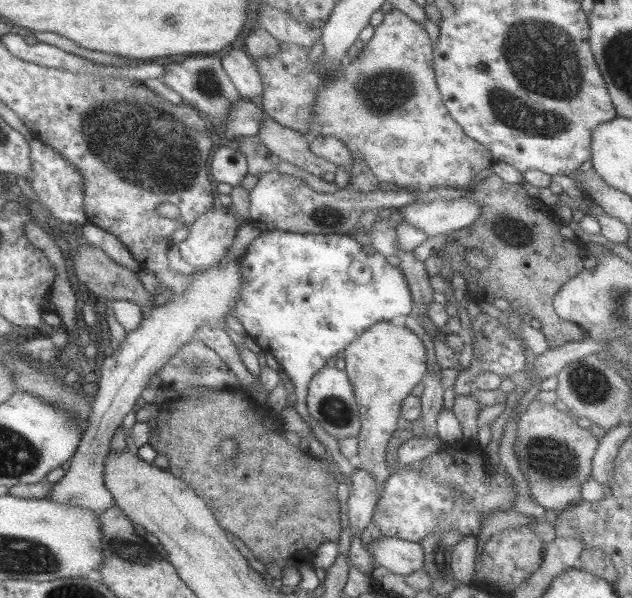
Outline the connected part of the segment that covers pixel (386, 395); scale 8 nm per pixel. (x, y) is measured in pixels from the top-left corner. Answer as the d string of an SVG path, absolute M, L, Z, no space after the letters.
M382 321L373 323L370 325L362 334L359 334L346 348L344 351L344 362L346 363L345 367L345 373L347 374L348 382L350 383L351 389L353 390L353 395L355 398L355 401L358 405L359 410L359 421L361 422L361 427L359 430L359 433L357 434L358 439L358 461L357 461L357 467L360 469L367 470L368 473L371 474L371 477L374 477L374 480L377 484L377 493L380 494L382 487L384 486L384 481L391 475L391 472L387 469L387 466L384 463L384 448L386 448L386 443L388 442L388 439L390 438L390 435L395 432L397 429L396 427L396 420L398 420L398 417L400 417L400 407L401 402L406 398L406 396L410 395L410 392L412 392L412 388L418 384L418 382L422 382L424 379L424 376L427 372L426 369L426 348L424 347L424 344L422 343L422 340L414 335L410 329L404 327L404 326L395 326L392 325L389 321Z

